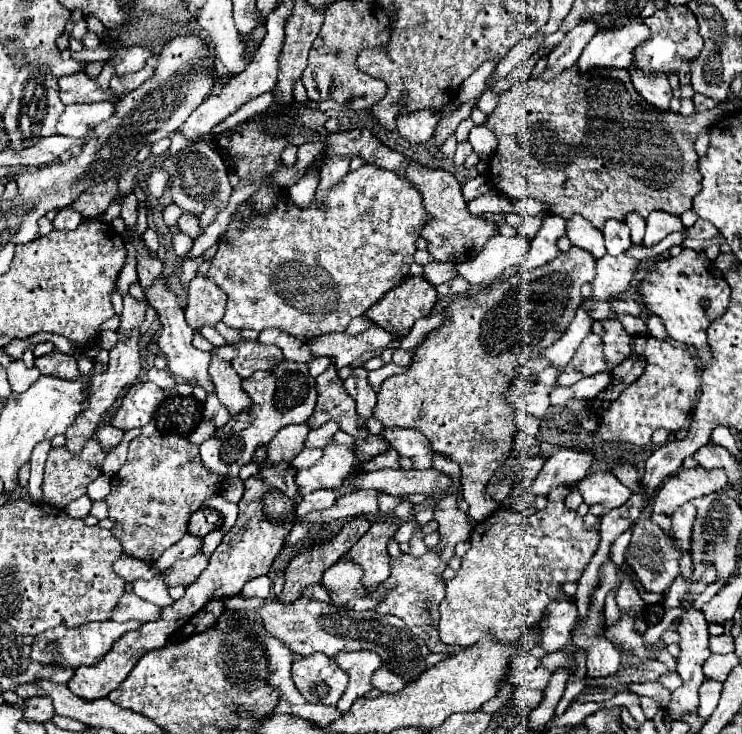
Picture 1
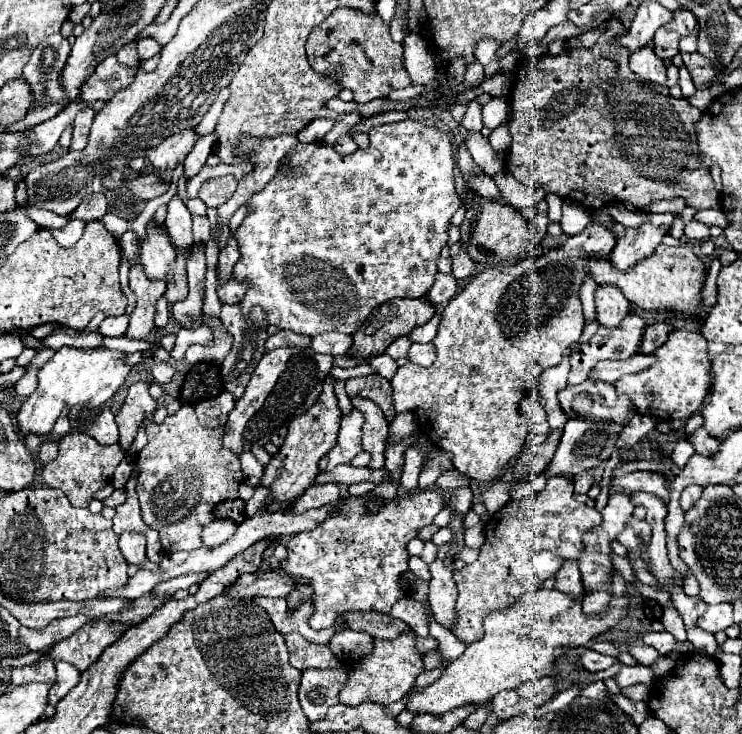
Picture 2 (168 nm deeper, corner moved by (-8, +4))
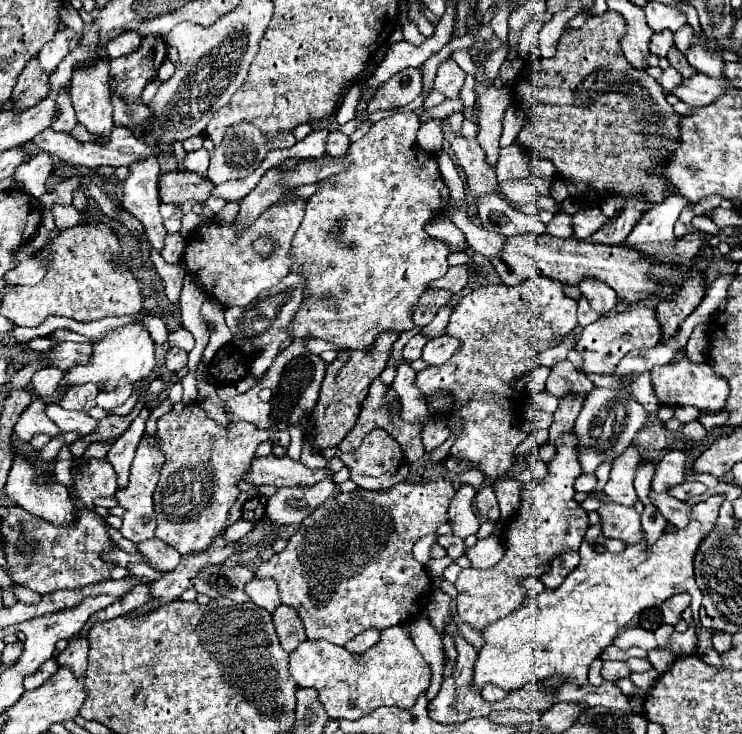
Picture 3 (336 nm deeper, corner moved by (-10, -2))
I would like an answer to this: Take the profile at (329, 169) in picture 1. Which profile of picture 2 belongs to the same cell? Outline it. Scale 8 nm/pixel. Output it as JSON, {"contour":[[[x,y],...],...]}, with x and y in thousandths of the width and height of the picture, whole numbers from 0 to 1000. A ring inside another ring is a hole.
{"contour":[[[464,184],[464,187],[458,187],[458,189],[453,192],[450,203],[453,203],[453,208],[456,208],[456,211],[466,214],[466,211],[474,211],[474,208],[482,203],[482,198],[477,195],[477,189],[474,189],[472,184]]]}

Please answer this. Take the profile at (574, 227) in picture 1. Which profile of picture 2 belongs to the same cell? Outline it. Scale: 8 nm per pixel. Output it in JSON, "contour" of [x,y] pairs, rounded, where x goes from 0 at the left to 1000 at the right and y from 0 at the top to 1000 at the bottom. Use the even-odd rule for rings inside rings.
{"contour":[[[760,274],[755,309],[763,320],[776,320],[776,317],[787,315],[787,309],[792,309],[795,301],[798,301],[795,287],[787,279],[774,277],[774,274]]]}

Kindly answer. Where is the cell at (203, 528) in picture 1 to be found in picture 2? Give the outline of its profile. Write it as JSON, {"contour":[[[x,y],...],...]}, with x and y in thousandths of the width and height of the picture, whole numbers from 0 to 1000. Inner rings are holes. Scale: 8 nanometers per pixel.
{"contour":[[[313,680],[313,683],[294,685],[288,702],[291,702],[291,707],[313,707],[315,713],[323,715],[329,710],[329,683]]]}

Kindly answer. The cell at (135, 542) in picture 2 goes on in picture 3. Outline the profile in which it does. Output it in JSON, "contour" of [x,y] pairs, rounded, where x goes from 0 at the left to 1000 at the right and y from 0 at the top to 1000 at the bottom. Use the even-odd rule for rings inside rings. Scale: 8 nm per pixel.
{"contour":[[[194,593],[186,604],[186,612],[183,612],[183,623],[178,628],[178,636],[175,636],[175,658],[170,666],[159,666],[156,669],[156,680],[159,680],[159,688],[170,693],[167,704],[164,704],[164,721],[162,726],[175,734],[178,740],[189,740],[189,737],[197,737],[197,734],[205,734],[208,732],[208,721],[210,721],[210,704],[208,704],[208,683],[205,683],[205,674],[208,674],[208,666],[210,666],[210,658],[213,658],[213,636],[218,636],[218,631],[224,628],[218,612],[216,612],[216,595],[213,593]]]}

